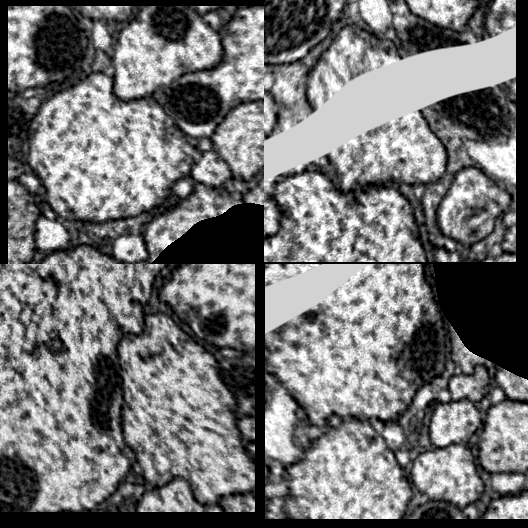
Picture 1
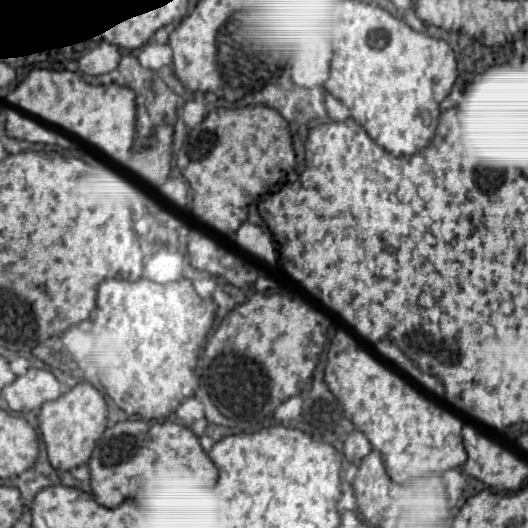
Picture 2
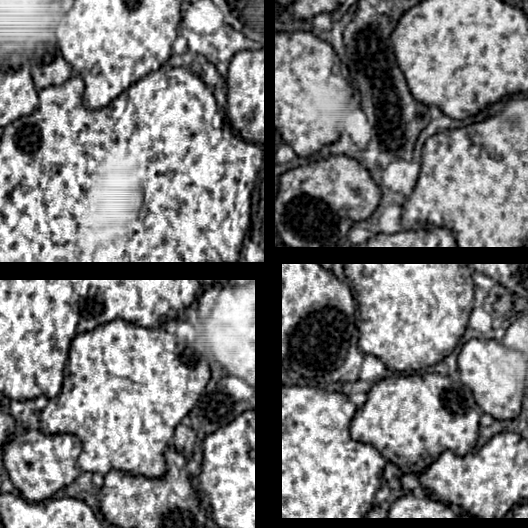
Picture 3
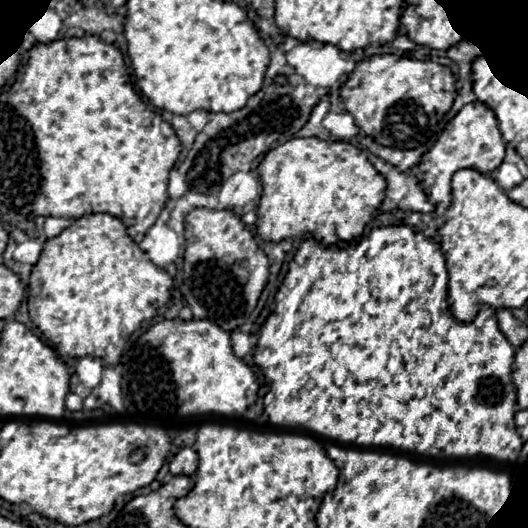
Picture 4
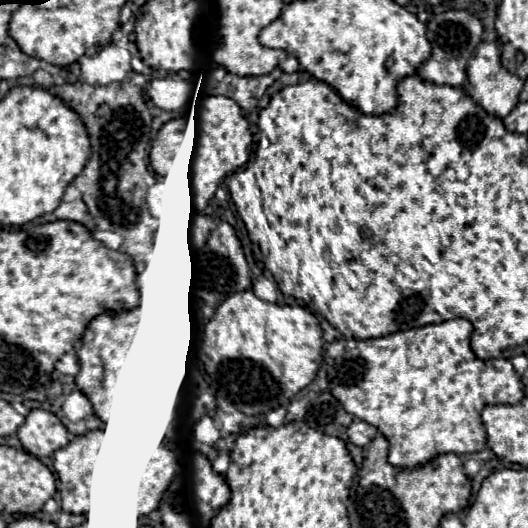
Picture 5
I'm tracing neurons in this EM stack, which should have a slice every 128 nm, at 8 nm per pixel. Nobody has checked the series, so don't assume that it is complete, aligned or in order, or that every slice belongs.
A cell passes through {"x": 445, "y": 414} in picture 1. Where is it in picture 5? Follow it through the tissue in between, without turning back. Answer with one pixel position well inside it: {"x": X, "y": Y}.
{"x": 44, "y": 432}

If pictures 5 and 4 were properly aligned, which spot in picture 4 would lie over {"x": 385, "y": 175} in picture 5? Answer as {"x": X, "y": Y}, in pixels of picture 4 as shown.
{"x": 413, "y": 366}

